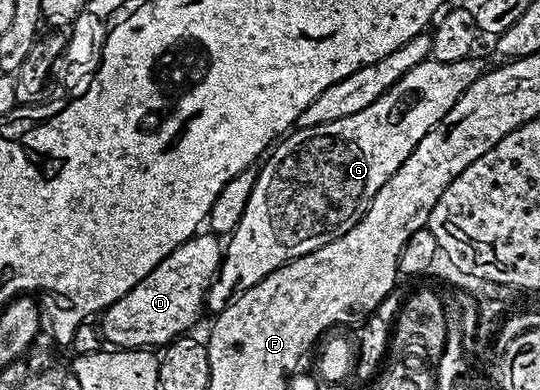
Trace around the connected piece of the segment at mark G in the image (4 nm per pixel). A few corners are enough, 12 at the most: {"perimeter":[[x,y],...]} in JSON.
{"perimeter":[[427,59],[260,165],[204,307],[354,228],[482,76]]}

